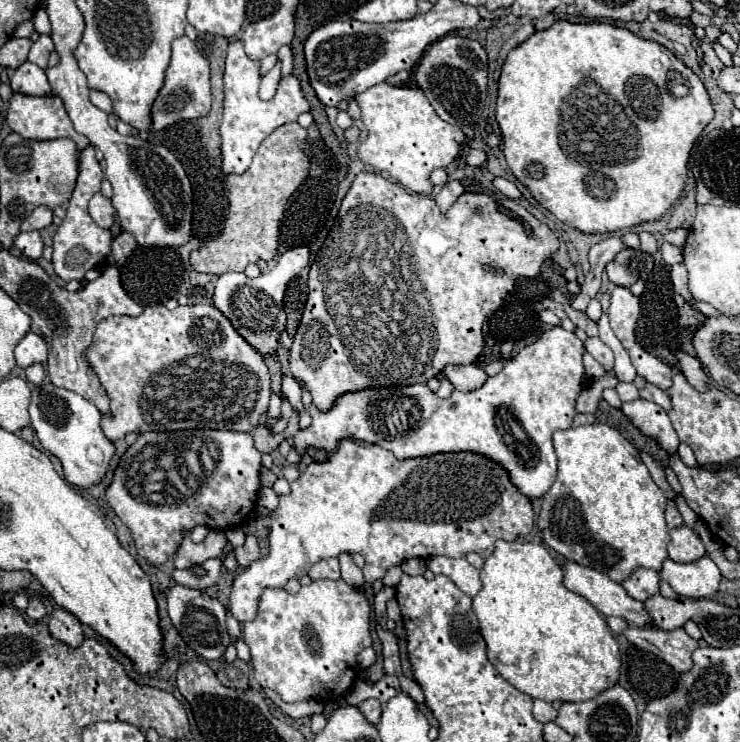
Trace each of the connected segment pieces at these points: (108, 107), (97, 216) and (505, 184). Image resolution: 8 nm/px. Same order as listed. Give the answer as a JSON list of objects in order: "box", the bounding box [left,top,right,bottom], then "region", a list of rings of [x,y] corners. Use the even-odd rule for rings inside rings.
[{"box":[92,90,112,114],"region":[[[92,90],[92,104],[96,104],[100,110],[104,110],[106,114],[112,112],[112,102],[110,98],[104,94],[104,92],[98,92],[98,90]]]},{"box":[88,192,114,228],"region":[[[100,192],[92,196],[90,200],[90,206],[88,206],[88,214],[90,218],[102,226],[102,228],[110,228],[112,222],[114,222],[114,206],[108,198],[104,198]]]},{"box":[494,178,522,200],"region":[[[494,178],[494,186],[504,194],[504,196],[508,196],[508,198],[512,198],[512,200],[518,200],[522,194],[520,194],[520,190],[510,182],[510,180],[506,180],[506,178]]]}]

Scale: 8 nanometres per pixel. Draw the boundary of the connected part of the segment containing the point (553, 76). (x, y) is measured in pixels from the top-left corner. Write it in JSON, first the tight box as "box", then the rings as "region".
{"box":[496,20,714,234],"region":[[[556,20],[548,30],[534,32],[526,42],[510,50],[510,54],[502,64],[502,72],[498,80],[496,122],[502,130],[503,153],[512,174],[558,220],[588,234],[616,232],[616,230],[638,226],[648,220],[662,218],[668,212],[668,208],[680,198],[688,178],[686,164],[690,158],[692,144],[696,142],[696,138],[702,134],[702,130],[712,118],[714,118],[714,106],[710,102],[710,96],[702,80],[696,76],[694,70],[690,70],[682,60],[678,60],[666,46],[644,40],[626,28],[616,28],[612,24],[602,24],[602,22],[572,24],[568,20]]]}

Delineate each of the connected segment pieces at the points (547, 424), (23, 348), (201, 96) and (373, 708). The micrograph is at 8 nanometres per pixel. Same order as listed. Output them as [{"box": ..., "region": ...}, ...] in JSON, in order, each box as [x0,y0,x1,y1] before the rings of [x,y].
[{"box":[294,326,584,496],"region":[[[552,326],[550,330],[542,332],[536,342],[518,350],[514,358],[506,360],[504,368],[496,376],[490,376],[484,382],[484,386],[472,392],[460,392],[454,388],[448,398],[438,398],[426,384],[364,388],[358,392],[346,392],[338,396],[338,400],[328,412],[320,412],[318,408],[310,406],[312,424],[294,436],[294,448],[302,452],[308,446],[314,446],[326,452],[334,452],[340,440],[352,438],[360,442],[378,444],[394,452],[396,458],[416,458],[438,452],[468,450],[484,454],[494,462],[502,464],[510,472],[512,482],[524,496],[544,496],[554,482],[558,464],[558,456],[552,446],[552,432],[572,426],[572,420],[576,416],[576,398],[584,390],[582,356],[584,344],[576,338],[576,334],[564,330],[562,326]]]},{"box":[16,332,48,368],"region":[[[28,332],[16,346],[16,364],[20,368],[28,368],[32,364],[44,364],[48,356],[48,348],[46,342],[42,340],[42,336]]]},{"box":[150,36,210,130],"region":[[[180,36],[172,42],[172,60],[166,70],[164,86],[152,106],[150,130],[162,130],[186,118],[206,116],[208,112],[210,112],[210,62],[188,36]]]},{"box":[358,698,382,724],"region":[[[368,698],[368,700],[364,700],[362,704],[358,704],[358,708],[364,712],[364,716],[366,716],[372,724],[378,724],[378,720],[380,720],[380,716],[382,716],[382,704],[380,704],[380,700]]]}]

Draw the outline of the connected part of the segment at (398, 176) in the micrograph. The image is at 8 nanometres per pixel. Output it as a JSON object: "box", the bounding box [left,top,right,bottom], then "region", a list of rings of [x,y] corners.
{"box":[356,84,466,194],"region":[[[378,84],[356,96],[362,110],[362,122],[368,128],[368,136],[358,146],[358,156],[364,164],[376,170],[388,172],[402,186],[418,194],[430,194],[432,184],[428,176],[436,168],[446,168],[460,152],[460,144],[466,138],[458,126],[452,126],[438,118],[424,92],[418,88]]]}

